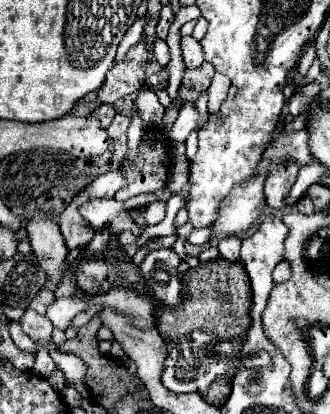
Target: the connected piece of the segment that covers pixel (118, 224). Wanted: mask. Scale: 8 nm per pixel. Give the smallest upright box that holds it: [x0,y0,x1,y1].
[109,211,142,234]

